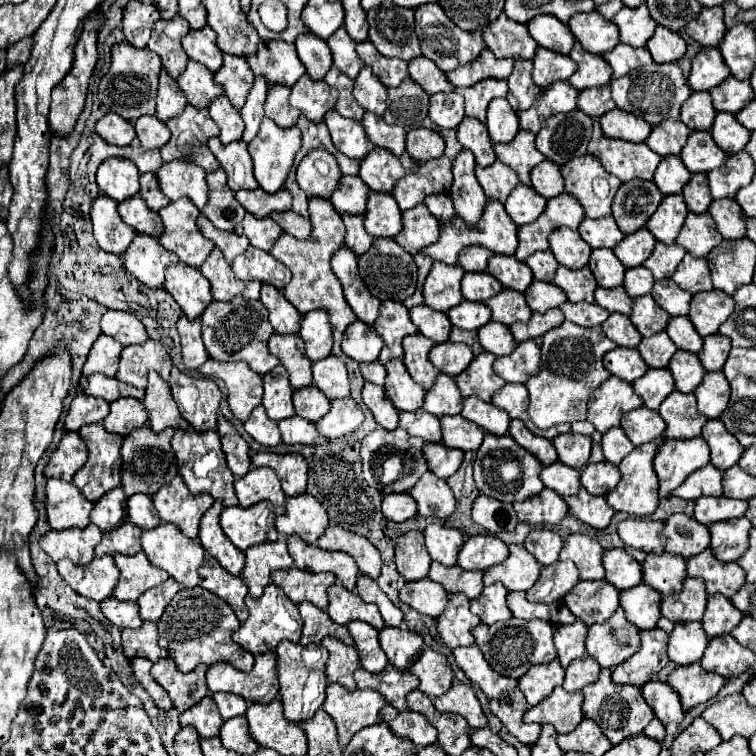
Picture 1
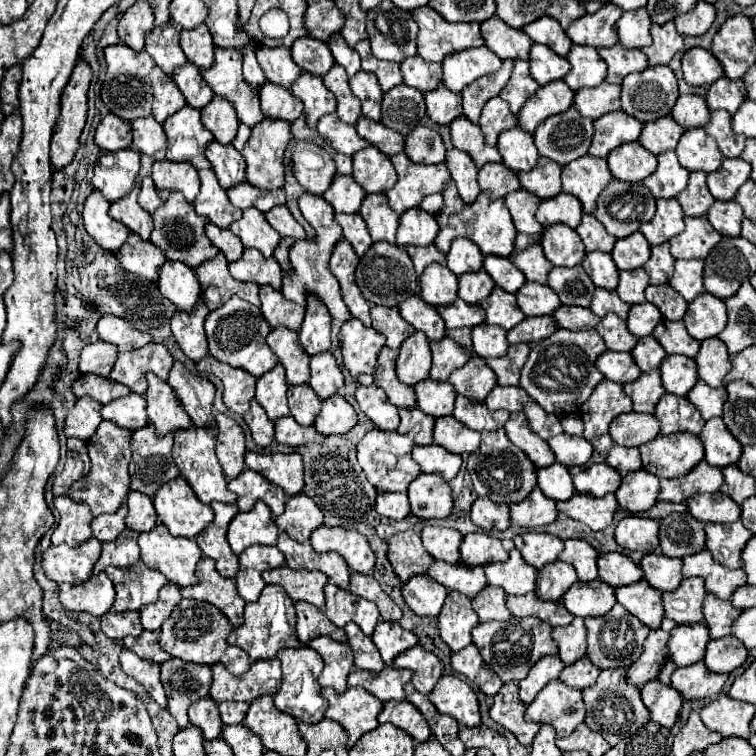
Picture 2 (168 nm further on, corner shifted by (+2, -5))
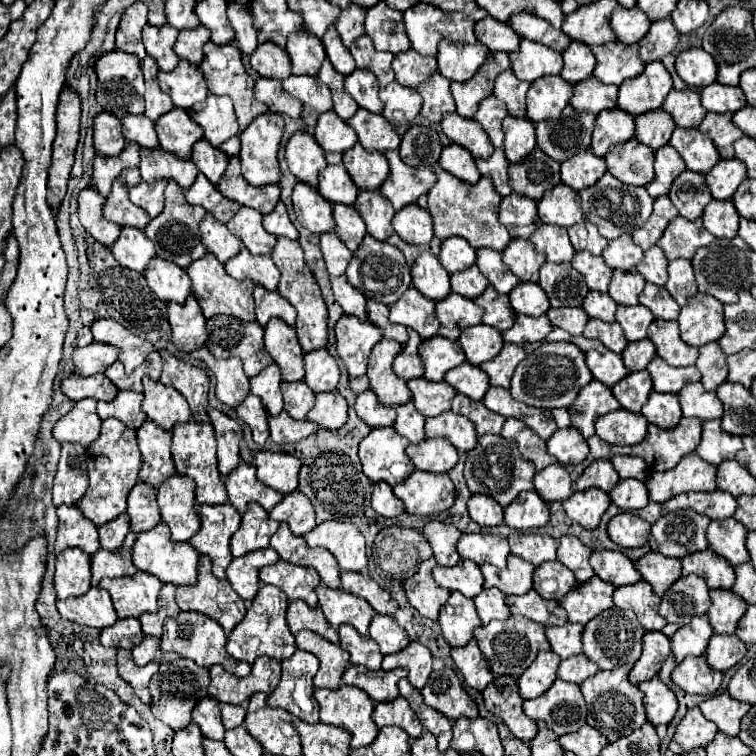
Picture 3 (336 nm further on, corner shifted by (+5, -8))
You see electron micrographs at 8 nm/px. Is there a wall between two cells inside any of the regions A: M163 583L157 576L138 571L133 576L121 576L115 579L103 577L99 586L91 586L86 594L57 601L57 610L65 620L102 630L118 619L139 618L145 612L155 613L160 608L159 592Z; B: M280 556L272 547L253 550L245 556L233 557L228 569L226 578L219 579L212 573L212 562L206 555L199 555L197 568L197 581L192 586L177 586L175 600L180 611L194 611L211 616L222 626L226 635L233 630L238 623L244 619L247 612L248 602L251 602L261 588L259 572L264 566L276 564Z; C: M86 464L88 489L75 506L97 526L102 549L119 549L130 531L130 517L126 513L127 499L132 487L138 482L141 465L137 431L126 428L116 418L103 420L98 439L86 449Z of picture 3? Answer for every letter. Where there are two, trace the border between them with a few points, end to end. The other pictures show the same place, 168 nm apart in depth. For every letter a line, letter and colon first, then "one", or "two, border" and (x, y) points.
A: two, border (98, 586), (108, 592), (118, 618)
B: two, border (225, 578), (228, 580), (233, 591), (247, 602)
C: two, border (125, 513), (120, 513), (114, 519), (97, 527)

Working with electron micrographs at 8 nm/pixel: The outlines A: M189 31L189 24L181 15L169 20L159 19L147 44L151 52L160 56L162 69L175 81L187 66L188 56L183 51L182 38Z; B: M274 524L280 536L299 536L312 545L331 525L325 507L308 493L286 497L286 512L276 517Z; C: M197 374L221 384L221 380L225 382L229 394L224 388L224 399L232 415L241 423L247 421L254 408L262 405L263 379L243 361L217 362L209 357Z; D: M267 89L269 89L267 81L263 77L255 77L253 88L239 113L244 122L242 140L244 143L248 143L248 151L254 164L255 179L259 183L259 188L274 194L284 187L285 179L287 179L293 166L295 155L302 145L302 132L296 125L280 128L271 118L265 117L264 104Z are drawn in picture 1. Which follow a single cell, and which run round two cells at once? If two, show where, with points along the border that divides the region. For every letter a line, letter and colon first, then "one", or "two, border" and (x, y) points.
A: one
B: one
C: one
D: two, border (264, 116), (260, 123), (259, 131), (247, 142)

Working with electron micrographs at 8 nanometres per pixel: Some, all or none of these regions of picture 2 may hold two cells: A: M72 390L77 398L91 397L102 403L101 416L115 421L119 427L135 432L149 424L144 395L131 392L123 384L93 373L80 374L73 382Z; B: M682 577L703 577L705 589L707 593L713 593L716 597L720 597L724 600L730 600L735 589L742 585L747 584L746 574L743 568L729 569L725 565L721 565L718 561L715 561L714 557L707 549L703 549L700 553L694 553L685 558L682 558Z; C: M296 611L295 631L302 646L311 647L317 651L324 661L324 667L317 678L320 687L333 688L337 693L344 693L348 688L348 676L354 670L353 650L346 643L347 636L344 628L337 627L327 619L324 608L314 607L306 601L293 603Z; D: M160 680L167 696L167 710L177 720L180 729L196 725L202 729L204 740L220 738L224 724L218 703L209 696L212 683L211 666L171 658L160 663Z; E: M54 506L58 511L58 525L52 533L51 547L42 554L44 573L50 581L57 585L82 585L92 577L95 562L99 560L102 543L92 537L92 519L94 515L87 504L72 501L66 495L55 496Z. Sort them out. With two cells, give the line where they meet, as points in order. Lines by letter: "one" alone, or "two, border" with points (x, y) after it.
A: two, border (131, 392), (116, 398), (102, 405)
B: one
C: two, border (345, 642), (341, 642), (327, 634), (322, 634), (314, 636), (307, 645)
D: two, border (208, 696), (197, 700), (187, 710), (187, 718), (190, 724)
E: two, border (92, 538), (75, 546), (65, 543), (52, 544)

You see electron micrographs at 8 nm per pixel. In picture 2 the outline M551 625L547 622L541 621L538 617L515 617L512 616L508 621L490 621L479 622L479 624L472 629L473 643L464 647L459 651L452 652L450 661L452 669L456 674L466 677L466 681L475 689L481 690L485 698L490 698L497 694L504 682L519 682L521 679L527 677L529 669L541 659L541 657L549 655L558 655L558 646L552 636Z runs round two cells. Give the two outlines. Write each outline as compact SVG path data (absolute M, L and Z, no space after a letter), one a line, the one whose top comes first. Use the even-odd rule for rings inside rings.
M512 616L508 621L490 621L490 622L479 622L479 624L472 629L473 643L477 645L481 656L488 667L499 676L501 682L519 682L521 679L527 677L529 669L541 659L541 657L549 655L558 655L558 646L552 636L551 625L547 622L541 621L538 617L515 617Z
M475 643L464 647L450 655L452 669L456 674L466 677L466 681L475 689L481 690L485 698L497 694L504 682L485 663L481 652Z

